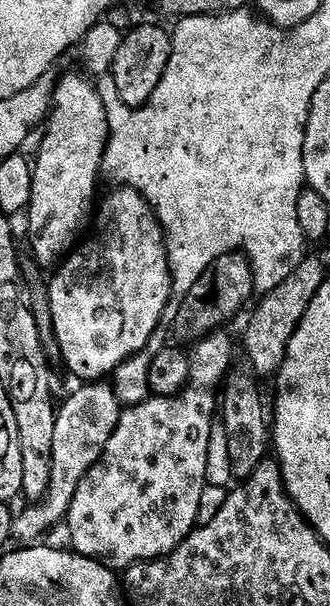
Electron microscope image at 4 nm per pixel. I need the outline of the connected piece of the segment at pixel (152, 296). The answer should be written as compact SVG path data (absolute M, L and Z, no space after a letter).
M122 186L116 187L114 190L116 192L111 192L104 198L103 205L101 205L102 200L98 205L97 215L93 220L93 231L58 265L57 271L59 273L51 280L51 305L49 305L49 311L51 313L51 325L54 326L55 330L55 340L59 345L62 360L64 359L67 362L68 370L73 375L80 376L78 379L83 382L102 381L104 378L110 377L115 369L120 368L125 361L137 355L149 342L151 335L163 324L165 310L173 300L171 260L167 257L167 237L164 236L163 228L159 225L157 214L151 209L148 200L137 190Z

